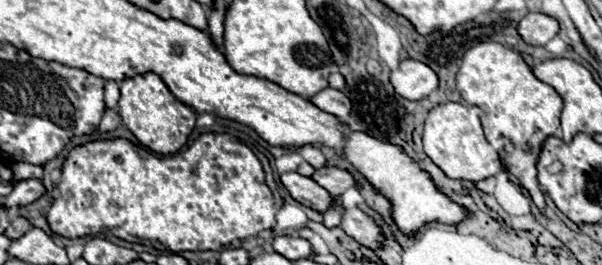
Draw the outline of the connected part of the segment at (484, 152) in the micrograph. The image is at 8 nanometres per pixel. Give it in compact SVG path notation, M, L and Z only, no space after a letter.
M444 103L430 109L424 125L424 153L452 179L480 181L496 175L502 165L498 153L486 141L480 125L480 107L464 103Z

